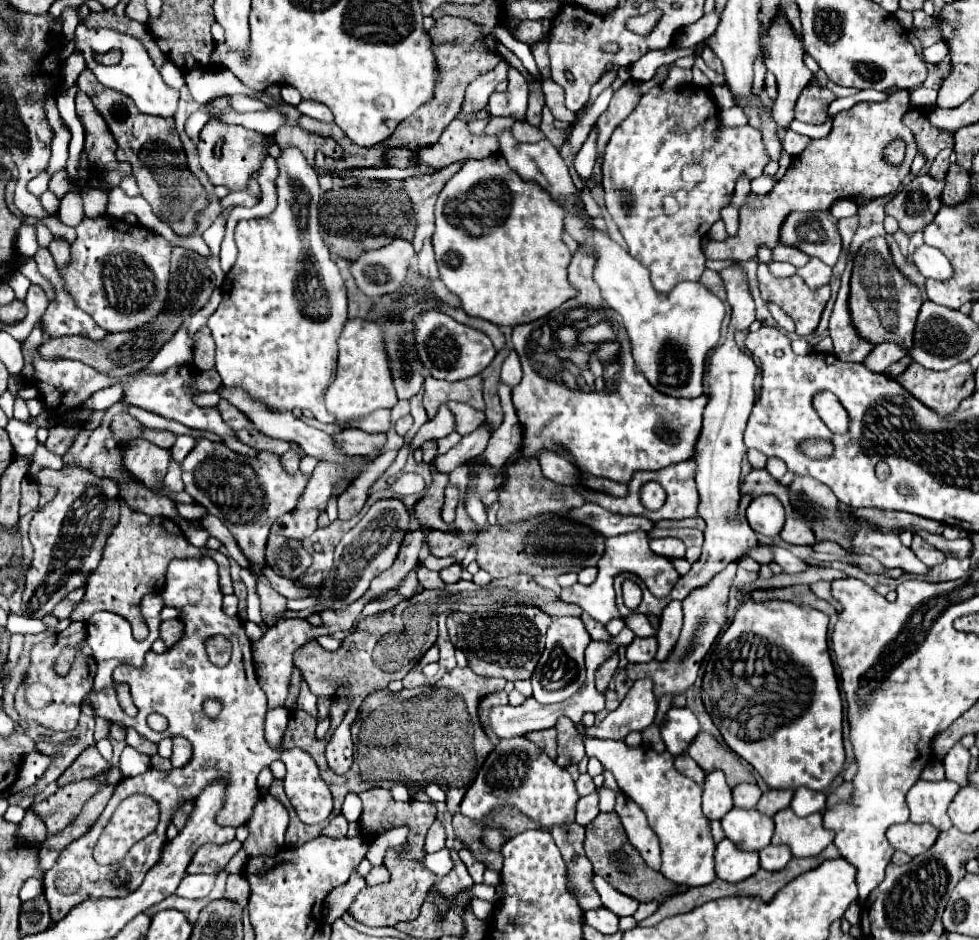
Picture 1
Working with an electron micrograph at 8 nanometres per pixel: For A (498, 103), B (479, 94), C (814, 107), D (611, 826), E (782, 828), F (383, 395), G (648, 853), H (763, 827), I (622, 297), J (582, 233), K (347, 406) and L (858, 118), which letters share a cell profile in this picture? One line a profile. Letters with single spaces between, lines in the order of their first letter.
A
B
C
D
E
F K
G
H
I J
L

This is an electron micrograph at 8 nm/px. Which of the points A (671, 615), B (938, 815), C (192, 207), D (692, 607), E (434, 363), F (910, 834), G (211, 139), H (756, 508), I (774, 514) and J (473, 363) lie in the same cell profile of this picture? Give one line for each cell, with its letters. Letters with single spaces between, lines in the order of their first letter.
A
B
C
D
E J
F
G
H I

